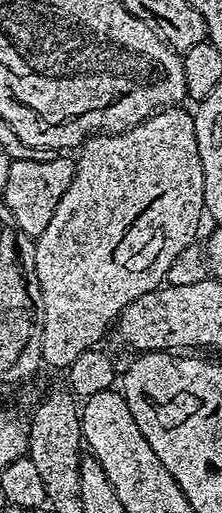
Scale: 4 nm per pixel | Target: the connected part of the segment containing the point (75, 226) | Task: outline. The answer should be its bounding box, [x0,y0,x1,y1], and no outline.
[35,107,205,371]

